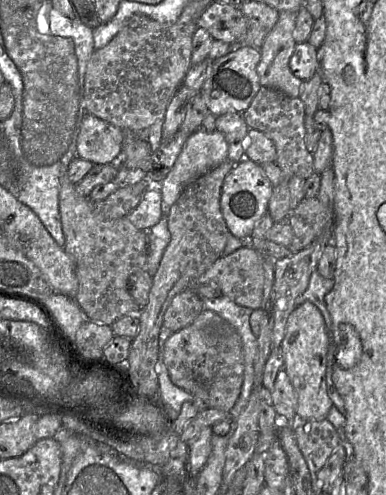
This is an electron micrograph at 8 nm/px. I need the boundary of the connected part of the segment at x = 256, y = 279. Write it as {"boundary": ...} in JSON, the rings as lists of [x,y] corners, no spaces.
{"boundary":[[[242,246],[232,253],[217,259],[204,273],[194,279],[193,289],[200,285],[216,281],[221,289],[221,295],[228,297],[234,303],[252,310],[261,308],[264,290],[265,257],[251,246]]]}

